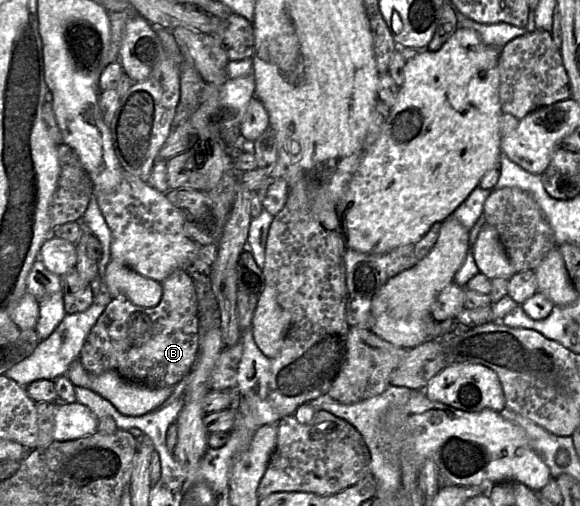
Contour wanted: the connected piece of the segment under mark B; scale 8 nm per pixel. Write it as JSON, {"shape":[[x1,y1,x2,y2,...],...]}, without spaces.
{"shape":[[178,269,172,272,162,282,162,297,155,307,141,307,133,304,126,298,113,298,109,305,88,333,80,353,80,361,83,367,92,374,101,374,106,371,113,371,122,376,124,379,150,388,163,388,166,386,174,386,183,378,187,377,196,362,198,354,198,301,195,292,195,285,191,274,184,269]]}

